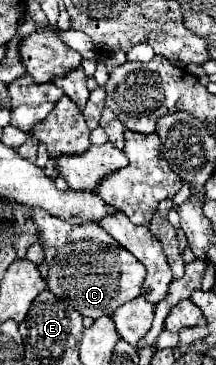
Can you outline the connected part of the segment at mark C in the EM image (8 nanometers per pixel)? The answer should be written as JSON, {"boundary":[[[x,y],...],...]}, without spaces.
{"boundary":[[[39,208],[33,210],[33,224],[37,226],[45,260],[49,264],[49,292],[67,300],[77,312],[93,320],[113,316],[119,306],[139,296],[145,278],[143,264],[131,252],[123,250],[123,246],[119,246],[119,242],[115,242],[103,228],[97,224],[75,226]]]}

